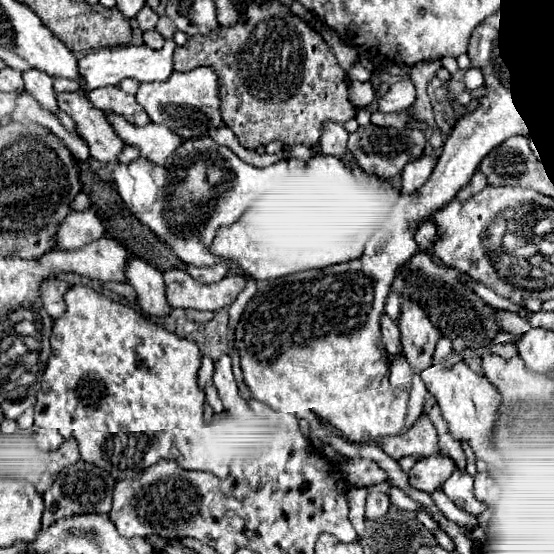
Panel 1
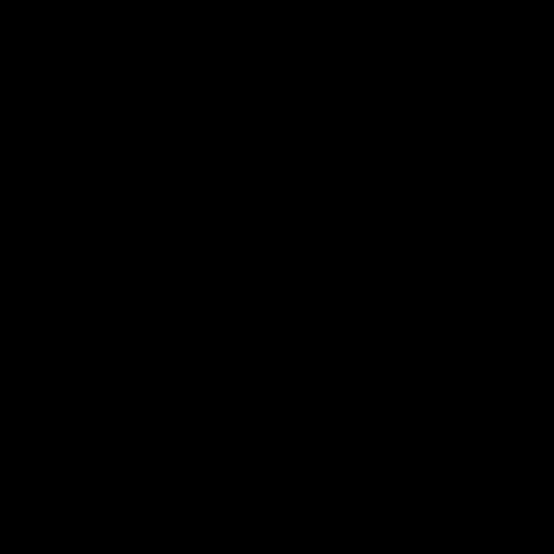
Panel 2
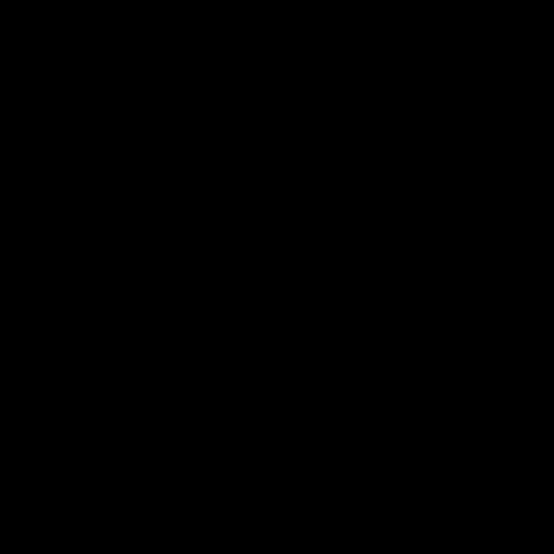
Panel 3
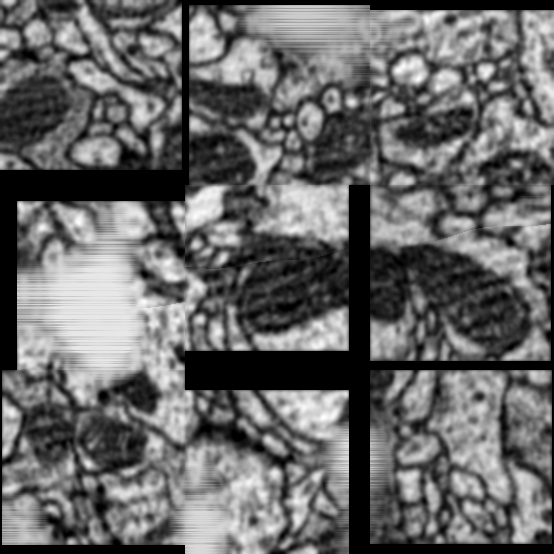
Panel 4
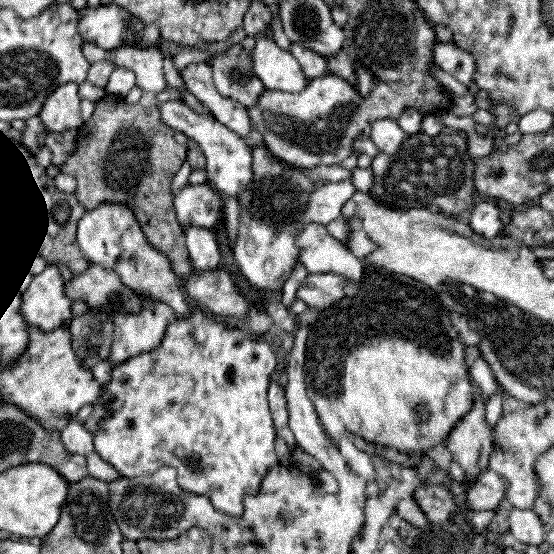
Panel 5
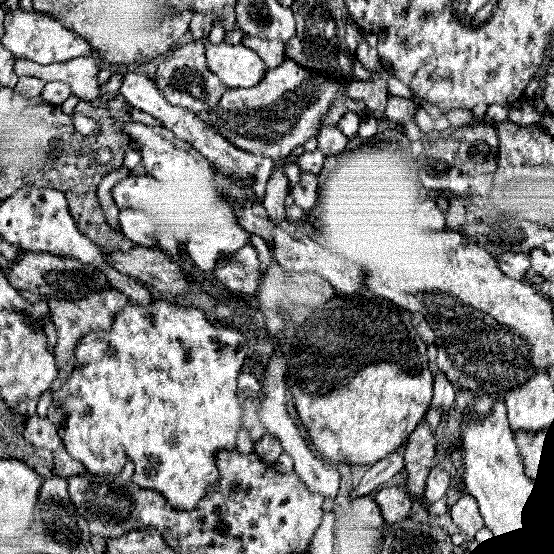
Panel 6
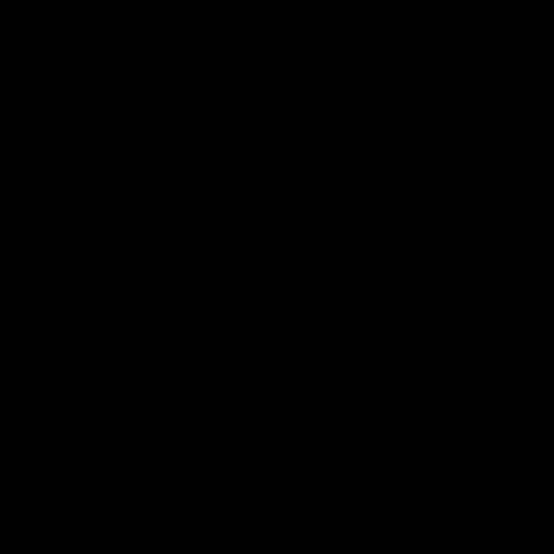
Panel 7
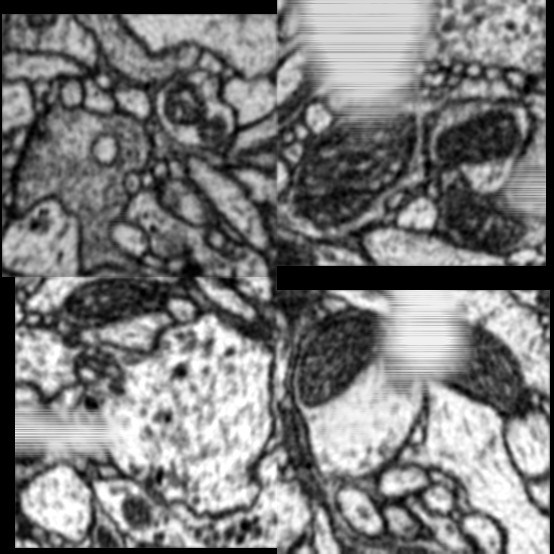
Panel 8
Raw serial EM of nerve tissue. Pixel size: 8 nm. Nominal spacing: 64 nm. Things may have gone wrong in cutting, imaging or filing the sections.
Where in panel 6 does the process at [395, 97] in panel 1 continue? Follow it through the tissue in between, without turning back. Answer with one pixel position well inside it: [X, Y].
[459, 117]

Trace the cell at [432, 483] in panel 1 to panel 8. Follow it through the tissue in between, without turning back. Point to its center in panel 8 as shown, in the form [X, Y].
[438, 499]

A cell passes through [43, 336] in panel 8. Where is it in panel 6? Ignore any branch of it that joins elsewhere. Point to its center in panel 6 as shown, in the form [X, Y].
[17, 364]

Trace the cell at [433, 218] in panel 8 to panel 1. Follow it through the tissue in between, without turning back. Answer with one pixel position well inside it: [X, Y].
[416, 174]

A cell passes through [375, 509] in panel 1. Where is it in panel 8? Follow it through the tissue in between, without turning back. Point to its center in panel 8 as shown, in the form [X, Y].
[360, 511]

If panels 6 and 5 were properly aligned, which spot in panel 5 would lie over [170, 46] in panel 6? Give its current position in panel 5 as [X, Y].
[223, 38]

